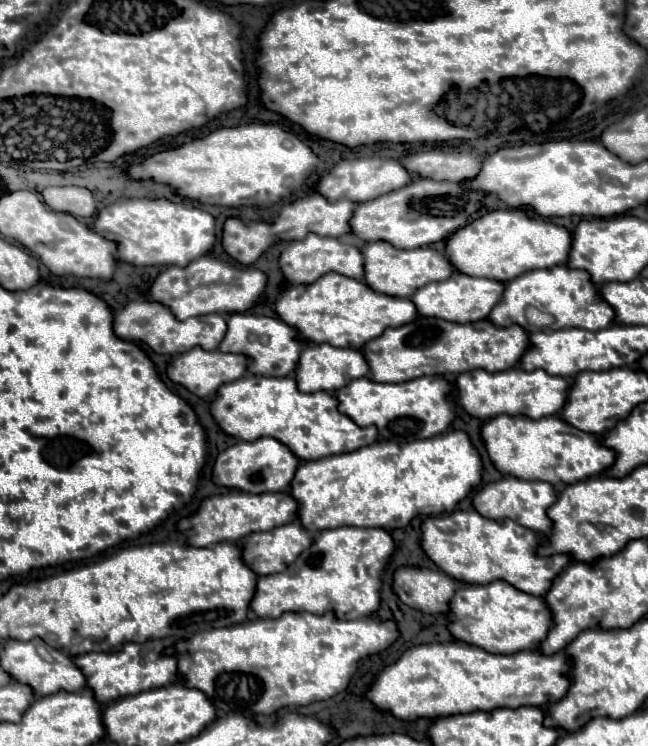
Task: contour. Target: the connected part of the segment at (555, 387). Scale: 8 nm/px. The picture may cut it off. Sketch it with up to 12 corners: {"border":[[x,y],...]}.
{"border":[[520,367],[456,377],[480,419],[558,415],[570,381]]}

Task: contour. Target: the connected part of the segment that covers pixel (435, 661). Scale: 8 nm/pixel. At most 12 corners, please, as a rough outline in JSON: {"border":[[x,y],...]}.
{"border":[[418,645],[368,699],[398,719],[564,699],[564,651]]}

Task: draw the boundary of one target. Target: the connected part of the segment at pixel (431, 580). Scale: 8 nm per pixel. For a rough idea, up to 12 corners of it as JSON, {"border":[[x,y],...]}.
{"border":[[400,567],[394,591],[412,609],[446,615],[454,579]]}

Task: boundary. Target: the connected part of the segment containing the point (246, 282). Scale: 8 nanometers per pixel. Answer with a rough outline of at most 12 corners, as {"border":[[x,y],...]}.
{"border":[[204,255],[168,267],[146,297],[184,321],[262,301],[266,275]]}

